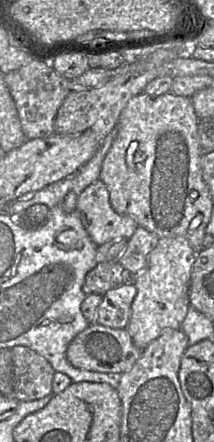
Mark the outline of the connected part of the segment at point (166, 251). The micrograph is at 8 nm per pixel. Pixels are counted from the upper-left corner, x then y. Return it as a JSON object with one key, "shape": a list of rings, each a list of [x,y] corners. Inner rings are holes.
{"shape":[[[185,237],[159,238],[156,247],[147,256],[146,267],[134,277],[137,293],[131,303],[126,330],[140,350],[144,350],[166,330],[181,329],[190,307],[189,284],[195,255]]]}

